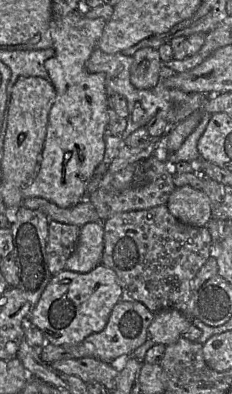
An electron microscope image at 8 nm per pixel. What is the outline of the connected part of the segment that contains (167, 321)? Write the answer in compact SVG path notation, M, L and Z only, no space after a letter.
M164 309L155 313L148 328L148 339L156 344L176 342L187 330L190 321L177 309Z

